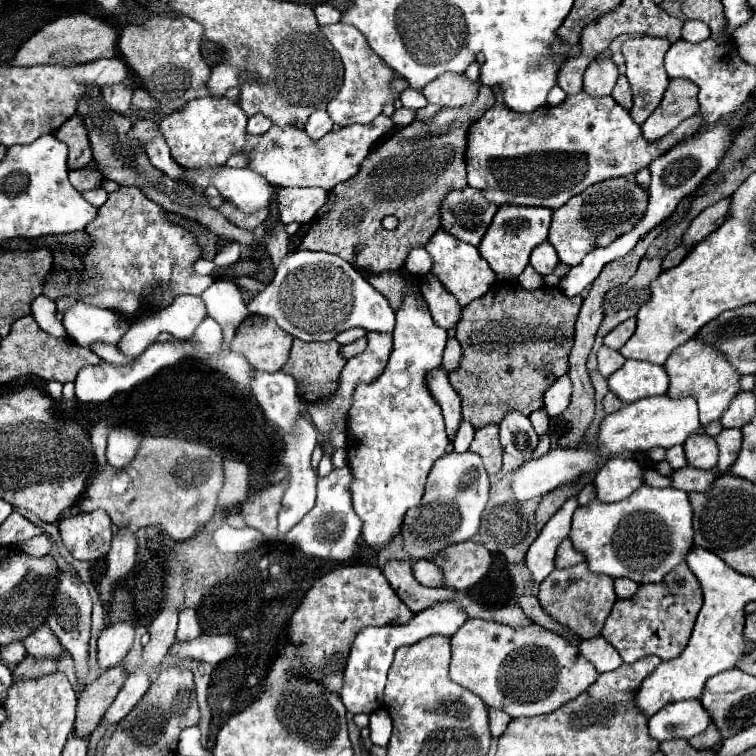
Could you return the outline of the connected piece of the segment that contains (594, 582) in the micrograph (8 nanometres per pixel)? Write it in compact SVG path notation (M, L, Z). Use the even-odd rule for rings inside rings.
M585 561L579 565L573 565L569 569L555 569L545 579L545 583L541 583L537 597L543 605L543 609L553 619L557 619L565 627L569 627L581 639L591 639L601 633L601 627L603 627L613 603L617 601L617 595L613 589L613 577L591 573L589 565Z

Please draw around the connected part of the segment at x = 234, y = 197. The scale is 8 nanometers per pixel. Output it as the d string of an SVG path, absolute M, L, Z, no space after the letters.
M215 165L209 169L183 169L183 177L197 187L217 187L219 193L233 201L241 211L255 213L267 207L273 197L271 185L251 169L233 169L227 165Z

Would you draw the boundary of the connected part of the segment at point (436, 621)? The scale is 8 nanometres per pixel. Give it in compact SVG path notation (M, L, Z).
M437 603L417 615L405 625L383 625L380 627L368 626L361 629L351 645L351 653L345 665L343 675L343 687L339 691L347 711L353 715L357 713L373 713L383 707L383 689L387 681L387 671L393 663L393 653L401 645L413 645L425 637L431 635L445 635L451 637L457 633L457 629L467 621L467 615L461 613L461 607L457 603Z

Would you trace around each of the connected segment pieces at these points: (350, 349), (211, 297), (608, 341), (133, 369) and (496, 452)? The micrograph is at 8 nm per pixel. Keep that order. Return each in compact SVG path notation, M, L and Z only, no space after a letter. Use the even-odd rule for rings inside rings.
M361 337L361 339L357 339L357 341L353 341L353 343L345 345L345 347L341 347L341 353L343 353L345 359L351 359L351 357L363 353L365 347L367 347L367 337Z
M215 281L201 297L205 301L207 315L219 325L239 325L249 315L241 291L231 281Z
M631 317L631 319L627 319L625 323L617 325L617 327L603 339L603 343L605 343L607 347L611 347L611 349L621 349L621 347L627 343L627 339L635 333L635 323L637 323L637 319Z
M171 341L171 343L153 343L151 347L147 347L147 351L143 355L137 357L137 361L133 361L127 367L117 367L117 365L111 365L111 363L101 361L95 367L85 367L85 369L79 371L79 375L75 379L77 399L81 403L103 403L103 401L109 401L115 393L129 391L131 387L135 387L135 385L143 383L145 379L149 379L159 369L177 365L179 361L184 361L192 357L193 343L189 343L189 341Z
M489 423L477 429L469 451L481 455L487 473L495 475L501 469L501 453L503 453L503 447L499 443L499 425Z

